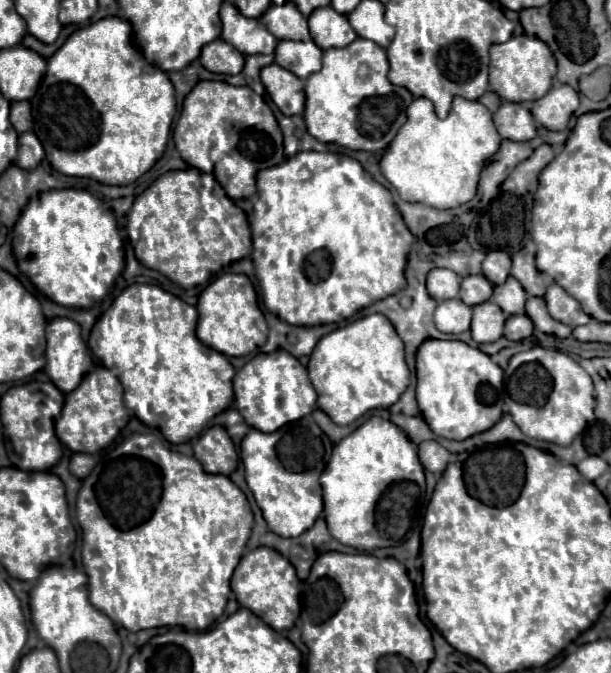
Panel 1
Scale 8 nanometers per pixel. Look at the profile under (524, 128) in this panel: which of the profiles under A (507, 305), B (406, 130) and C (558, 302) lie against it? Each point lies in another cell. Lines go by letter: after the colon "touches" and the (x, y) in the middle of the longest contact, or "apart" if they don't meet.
A: apart
B: touches (495, 126)
C: apart

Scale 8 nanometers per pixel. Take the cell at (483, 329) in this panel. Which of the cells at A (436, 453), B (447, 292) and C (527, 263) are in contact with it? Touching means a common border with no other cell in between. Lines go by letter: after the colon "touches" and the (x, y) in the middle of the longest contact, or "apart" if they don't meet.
A: apart
B: apart
C: apart

